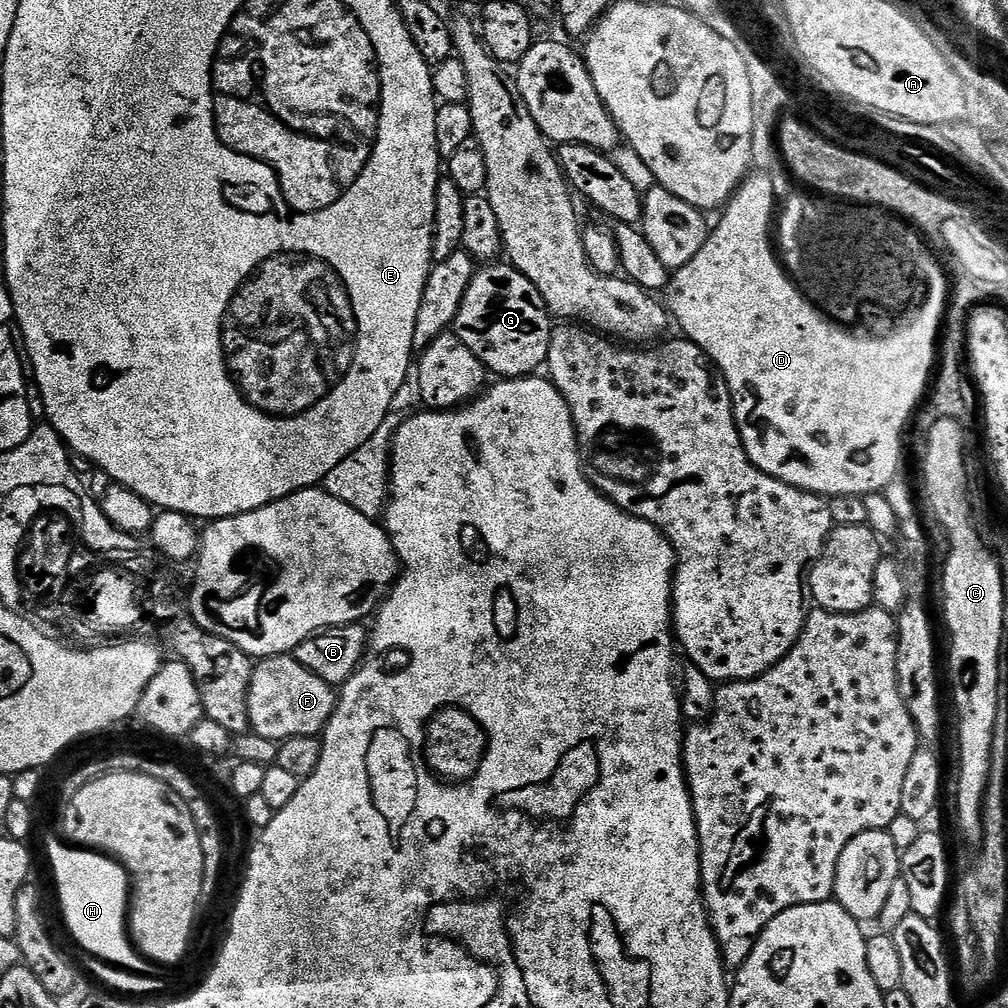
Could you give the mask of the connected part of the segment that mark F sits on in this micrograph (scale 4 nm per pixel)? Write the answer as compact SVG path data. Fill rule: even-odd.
M295 655L270 656L252 669L248 687L248 722L251 731L283 742L299 736L320 736L336 709L338 696L333 685L322 682L318 674L306 670Z

